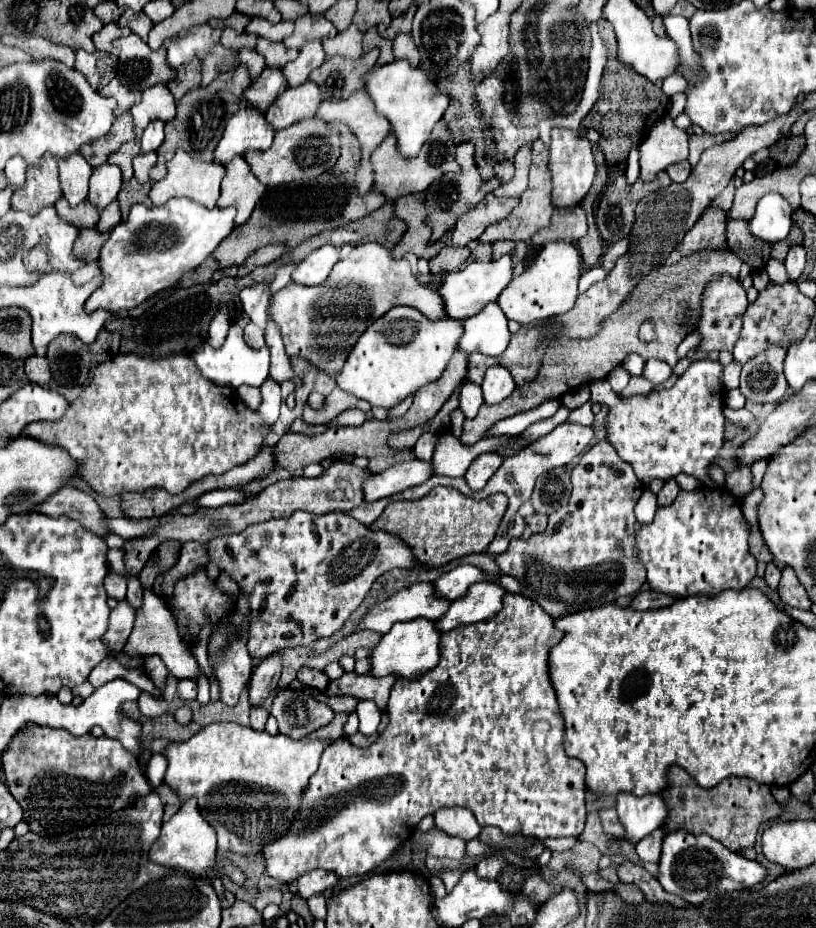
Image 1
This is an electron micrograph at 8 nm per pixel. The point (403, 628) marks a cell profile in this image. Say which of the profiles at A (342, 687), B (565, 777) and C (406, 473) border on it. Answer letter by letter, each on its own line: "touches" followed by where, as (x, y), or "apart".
A: touches (384, 675)
B: touches (429, 669)
C: apart

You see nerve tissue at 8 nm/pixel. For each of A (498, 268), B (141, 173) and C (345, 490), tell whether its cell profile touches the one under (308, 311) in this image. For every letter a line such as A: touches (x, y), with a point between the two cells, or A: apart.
A: touches (443, 303)
B: apart
C: apart

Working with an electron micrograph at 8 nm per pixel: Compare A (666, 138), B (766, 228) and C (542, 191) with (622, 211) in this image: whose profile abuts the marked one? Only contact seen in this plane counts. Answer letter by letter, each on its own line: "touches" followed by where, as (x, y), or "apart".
A: touches (653, 177)
B: apart
C: apart

